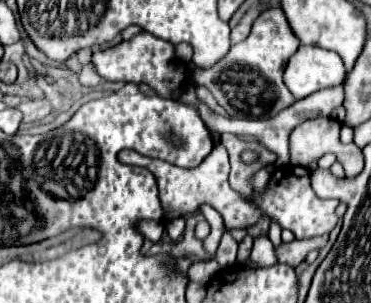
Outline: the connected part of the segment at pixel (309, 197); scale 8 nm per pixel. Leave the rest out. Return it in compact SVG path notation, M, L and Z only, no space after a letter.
M218 142L214 145L214 159L205 159L195 169L181 169L160 159L151 159L136 151L124 149L118 153L123 164L147 167L159 185L159 197L167 211L167 217L179 217L197 211L201 203L209 203L223 217L225 229L247 229L257 225L263 215L277 221L283 229L293 231L299 239L311 239L323 233L329 233L337 225L335 209L337 199L319 199L311 189L311 171L299 165L281 165L271 171L271 181L267 183L267 193L253 193L251 199L229 187L229 156L226 148Z

